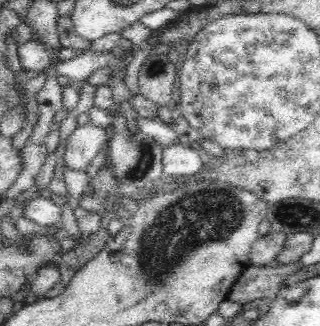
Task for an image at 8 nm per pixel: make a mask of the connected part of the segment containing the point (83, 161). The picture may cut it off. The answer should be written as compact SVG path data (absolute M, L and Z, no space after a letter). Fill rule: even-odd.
M91 122L74 129L66 140L64 165L69 169L85 172L105 143L105 135L105 128Z

